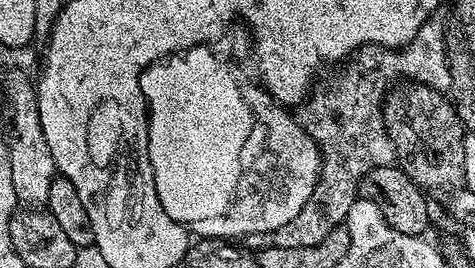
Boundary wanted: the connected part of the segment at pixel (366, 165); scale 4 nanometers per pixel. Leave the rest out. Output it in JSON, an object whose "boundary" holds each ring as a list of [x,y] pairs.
{"boundary":[[[436,22],[429,23],[421,30],[416,42],[398,50],[384,46],[362,46],[351,60],[344,63],[343,69],[342,74],[330,80],[329,90],[318,89],[299,110],[301,126],[321,150],[321,175],[315,184],[315,192],[311,192],[311,200],[303,204],[303,212],[299,212],[291,224],[283,224],[283,228],[275,228],[275,232],[259,232],[244,238],[244,249],[256,252],[264,246],[311,248],[322,242],[336,226],[348,219],[351,204],[358,200],[362,180],[375,168],[394,165],[393,145],[383,113],[385,95],[389,93],[391,84],[396,83],[396,78],[408,70],[413,70],[417,77],[414,79],[420,85],[432,86],[434,90],[445,92],[452,84],[446,46]]]}

